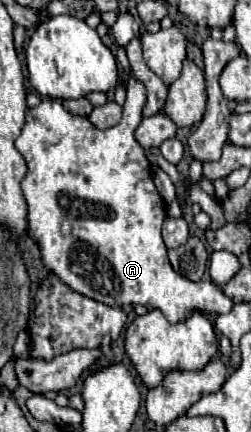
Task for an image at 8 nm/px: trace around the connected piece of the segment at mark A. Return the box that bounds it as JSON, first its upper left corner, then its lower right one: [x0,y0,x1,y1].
[16,73,232,323]

